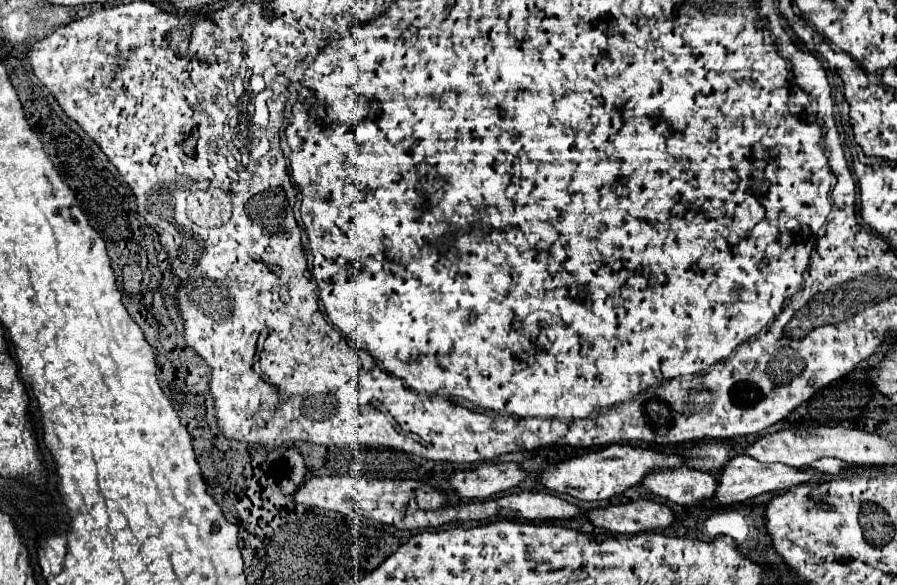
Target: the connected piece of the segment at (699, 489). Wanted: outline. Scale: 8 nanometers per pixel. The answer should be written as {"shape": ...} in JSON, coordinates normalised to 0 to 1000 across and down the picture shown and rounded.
{"shape":[[[761,793],[753,800],[726,803],[715,821],[715,831],[753,862],[779,865],[781,855],[797,844],[799,821],[788,807],[773,803]]]}

